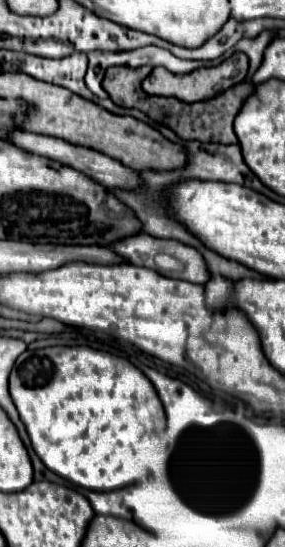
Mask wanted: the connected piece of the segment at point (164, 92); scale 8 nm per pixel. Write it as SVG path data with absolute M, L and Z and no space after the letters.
M234 53L232 57L228 57L226 61L222 61L218 67L208 67L208 69L198 69L186 75L174 75L168 69L156 67L144 81L142 81L142 89L148 95L162 95L162 97L176 97L184 103L196 103L196 101L206 101L216 97L218 93L230 89L236 83L242 83L244 77L248 73L248 57L244 53Z

